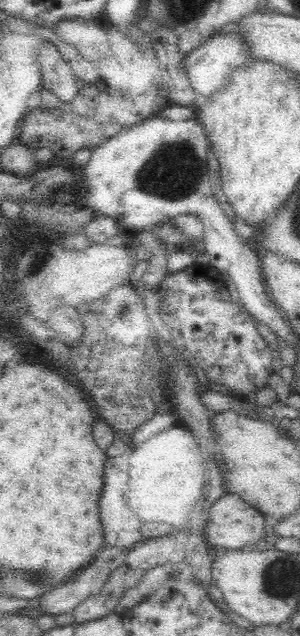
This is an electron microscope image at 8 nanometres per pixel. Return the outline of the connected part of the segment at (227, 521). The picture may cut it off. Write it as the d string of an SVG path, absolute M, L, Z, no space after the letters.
M226 492L212 506L205 524L205 538L212 549L220 551L248 549L255 541L260 541L269 532L265 516L252 505L242 500L238 494Z

